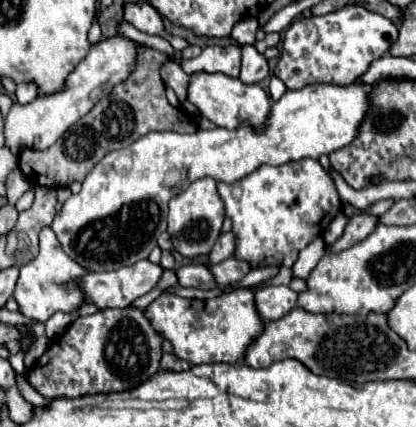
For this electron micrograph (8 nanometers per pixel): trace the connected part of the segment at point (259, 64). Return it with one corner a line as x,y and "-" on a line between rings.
243,45
241,47
241,75
239,79
243,83
259,83
261,79
265,79
269,73
269,65
267,59
263,55
257,53
257,49
253,45

